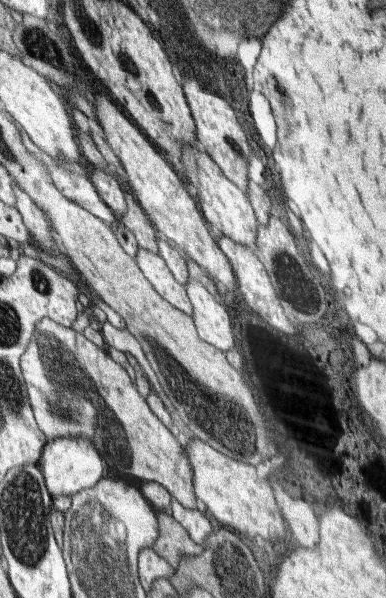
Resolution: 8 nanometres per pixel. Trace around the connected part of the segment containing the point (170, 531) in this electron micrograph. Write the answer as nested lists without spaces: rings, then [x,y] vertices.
[[[159,510],[157,513],[159,521],[159,539],[153,545],[153,551],[163,556],[174,569],[177,568],[180,559],[187,554],[201,554],[205,547],[190,539],[185,527],[176,521],[171,515]]]

